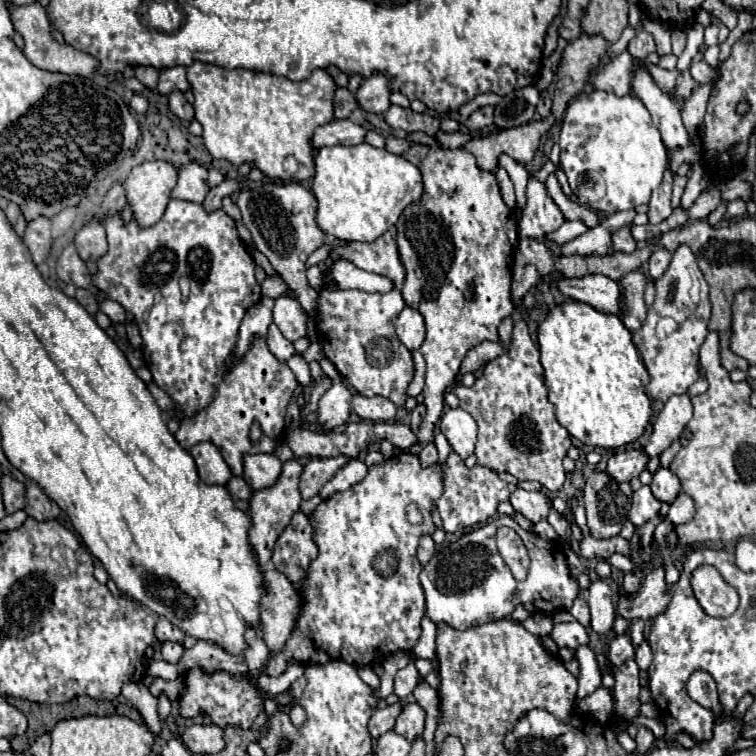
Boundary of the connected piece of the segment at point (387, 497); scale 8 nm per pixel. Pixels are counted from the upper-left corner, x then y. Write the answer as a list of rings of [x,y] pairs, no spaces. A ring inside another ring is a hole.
[[[397,454],[383,464],[369,466],[367,476],[345,492],[335,492],[331,498],[323,500],[311,514],[313,542],[319,554],[307,566],[307,576],[301,584],[301,612],[297,614],[297,624],[287,640],[285,652],[281,656],[269,656],[267,674],[281,676],[291,660],[299,664],[315,662],[325,664],[329,660],[343,660],[355,664],[355,668],[383,664],[389,656],[397,652],[411,654],[421,638],[421,618],[425,616],[425,592],[419,582],[421,562],[417,560],[417,542],[423,532],[433,534],[435,524],[431,520],[431,506],[443,492],[441,470],[435,466],[421,468],[415,454]],[[415,502],[423,512],[421,524],[409,524],[405,518],[405,506]],[[385,552],[395,552],[391,560],[379,560],[379,570],[375,568],[377,556]]]

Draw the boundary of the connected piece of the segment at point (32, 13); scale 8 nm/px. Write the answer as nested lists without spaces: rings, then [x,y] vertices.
[[[33,2],[33,4],[25,4],[25,6],[15,6],[15,4],[9,4],[9,12],[11,12],[11,20],[13,20],[13,26],[15,30],[23,36],[25,40],[25,48],[23,48],[23,54],[25,58],[41,68],[41,70],[49,70],[49,72],[61,72],[61,74],[81,74],[81,76],[89,76],[89,74],[95,74],[95,68],[97,68],[97,60],[85,52],[79,52],[67,44],[57,44],[53,38],[51,38],[51,30],[49,30],[49,20],[47,20],[47,14],[45,14],[45,8],[39,4],[39,2]]]

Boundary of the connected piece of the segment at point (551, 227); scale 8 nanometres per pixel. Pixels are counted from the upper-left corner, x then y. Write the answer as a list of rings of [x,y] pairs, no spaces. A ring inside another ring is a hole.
[[[529,178],[527,202],[523,206],[523,218],[519,222],[519,238],[537,238],[555,232],[563,224],[563,214],[557,204],[547,196],[543,182]]]

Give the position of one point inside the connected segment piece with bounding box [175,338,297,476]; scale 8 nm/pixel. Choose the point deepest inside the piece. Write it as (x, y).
(258, 389)

